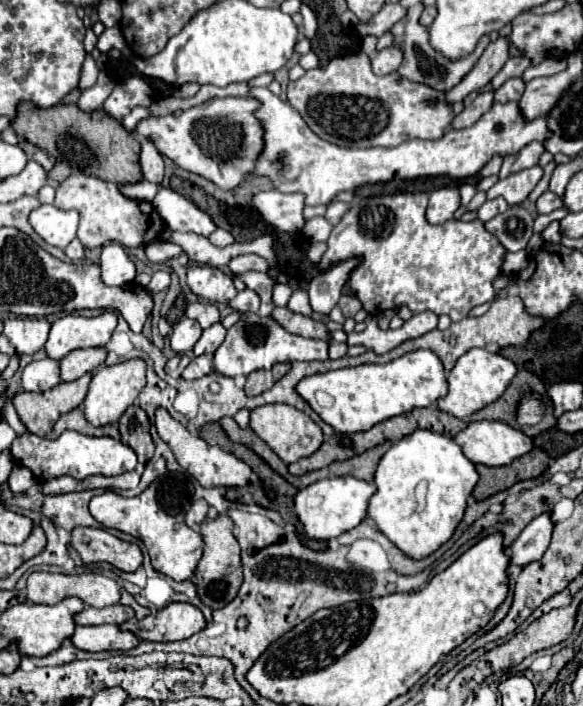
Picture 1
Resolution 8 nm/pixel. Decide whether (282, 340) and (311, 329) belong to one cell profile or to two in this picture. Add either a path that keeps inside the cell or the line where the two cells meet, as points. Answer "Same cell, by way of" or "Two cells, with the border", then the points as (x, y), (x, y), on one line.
Two cells, with the border (271, 317), (285, 328), (287, 332), (291, 332), (291, 334), (330, 341)

